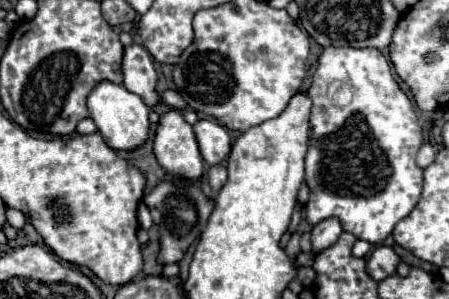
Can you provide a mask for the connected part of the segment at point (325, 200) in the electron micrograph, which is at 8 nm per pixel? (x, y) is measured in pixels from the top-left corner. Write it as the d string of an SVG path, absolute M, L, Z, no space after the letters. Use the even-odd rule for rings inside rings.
M325 47L307 93L313 99L309 151L305 157L305 183L311 191L305 207L307 221L317 225L327 217L337 217L343 229L357 239L381 243L415 209L423 189L423 169L415 163L417 151L423 145L423 133L411 99L395 81L391 65L379 49L353 47Z

